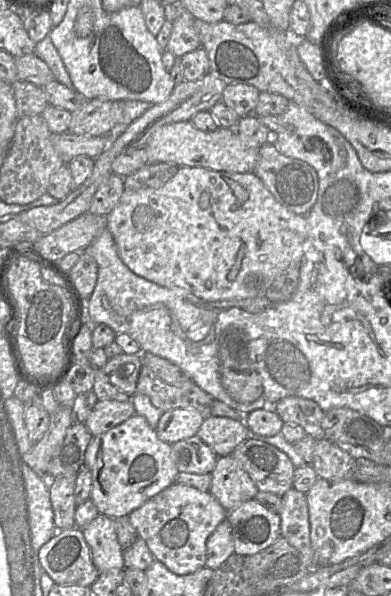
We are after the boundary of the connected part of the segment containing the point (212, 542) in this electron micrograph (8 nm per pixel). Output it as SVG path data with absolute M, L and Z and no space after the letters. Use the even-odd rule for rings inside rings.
M225 519L207 540L204 567L216 570L233 554L233 530L228 520Z

